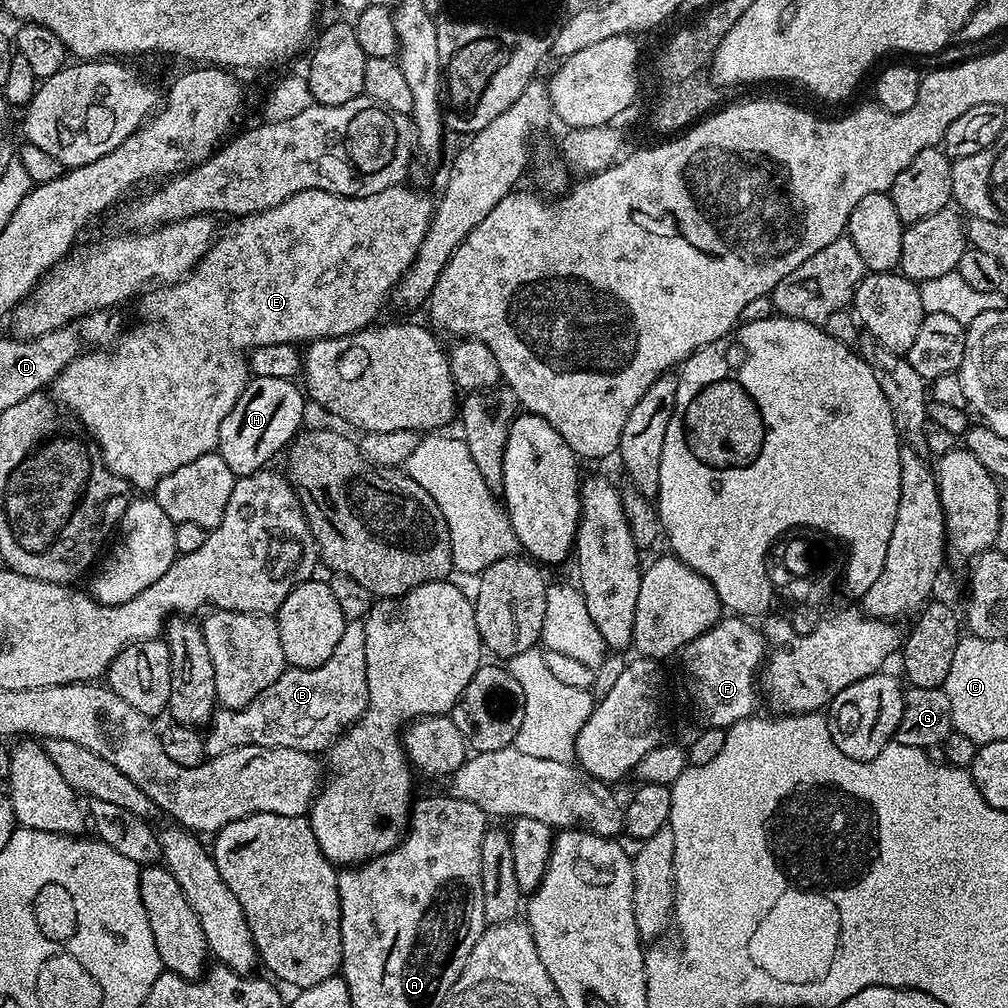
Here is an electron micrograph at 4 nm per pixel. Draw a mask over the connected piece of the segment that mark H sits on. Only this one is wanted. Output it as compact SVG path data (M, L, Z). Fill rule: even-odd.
M252 376L246 390L234 402L234 410L222 418L222 430L216 447L220 456L230 466L232 475L239 478L269 467L276 455L283 453L301 431L304 420L306 396L296 380Z

